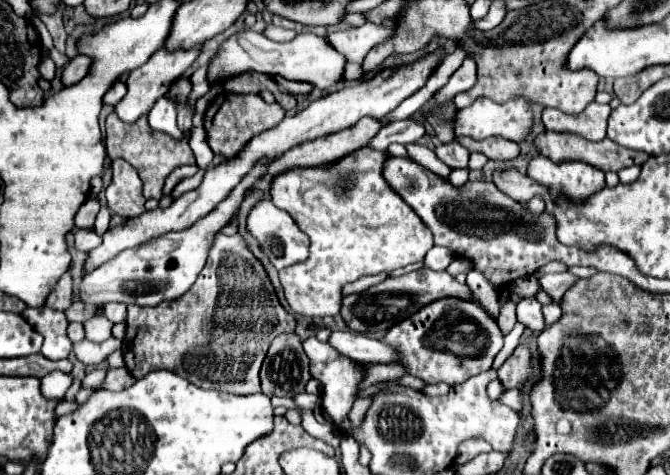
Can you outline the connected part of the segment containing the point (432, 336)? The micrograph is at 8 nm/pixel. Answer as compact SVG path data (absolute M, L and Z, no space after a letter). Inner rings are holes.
M442 297L424 305L412 317L396 323L382 341L404 355L400 363L408 367L410 375L426 383L444 381L448 385L458 385L472 375L488 371L502 349L502 333L496 321L490 319L480 305L454 297Z

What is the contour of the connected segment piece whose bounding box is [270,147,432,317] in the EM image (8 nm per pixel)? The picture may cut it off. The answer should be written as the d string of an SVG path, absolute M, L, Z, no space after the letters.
M362 147L326 169L292 169L272 181L270 197L274 205L290 213L296 225L310 237L308 259L304 263L296 263L280 271L284 295L294 313L302 313L306 317L336 315L340 311L342 287L346 283L352 283L362 275L374 275L380 271L390 273L394 269L420 263L432 247L430 229L384 181L382 163L386 155L386 151L372 151L368 147Z

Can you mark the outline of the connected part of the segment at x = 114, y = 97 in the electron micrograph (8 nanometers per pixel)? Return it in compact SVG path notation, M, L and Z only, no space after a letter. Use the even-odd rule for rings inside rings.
M116 81L116 83L108 89L108 93L104 95L104 103L106 103L106 105L116 105L124 95L126 95L126 85L124 85L124 81Z

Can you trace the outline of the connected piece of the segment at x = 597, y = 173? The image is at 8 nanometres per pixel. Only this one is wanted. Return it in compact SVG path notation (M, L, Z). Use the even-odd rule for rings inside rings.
M536 155L530 161L526 175L544 185L552 201L564 197L570 203L582 203L586 201L586 197L592 197L594 193L598 193L598 189L606 185L604 171L588 163L582 161L552 163L542 155Z

